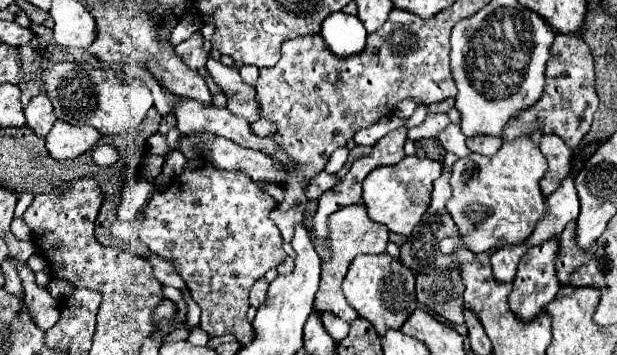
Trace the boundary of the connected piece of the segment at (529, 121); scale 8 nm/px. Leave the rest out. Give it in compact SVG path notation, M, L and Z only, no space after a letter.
M556 34L550 46L550 60L546 66L546 86L542 98L510 118L500 134L502 140L516 140L522 136L532 136L534 130L542 134L560 136L568 148L576 148L580 140L592 126L592 116L598 110L598 96L594 90L594 58L590 48L582 38L572 34Z

